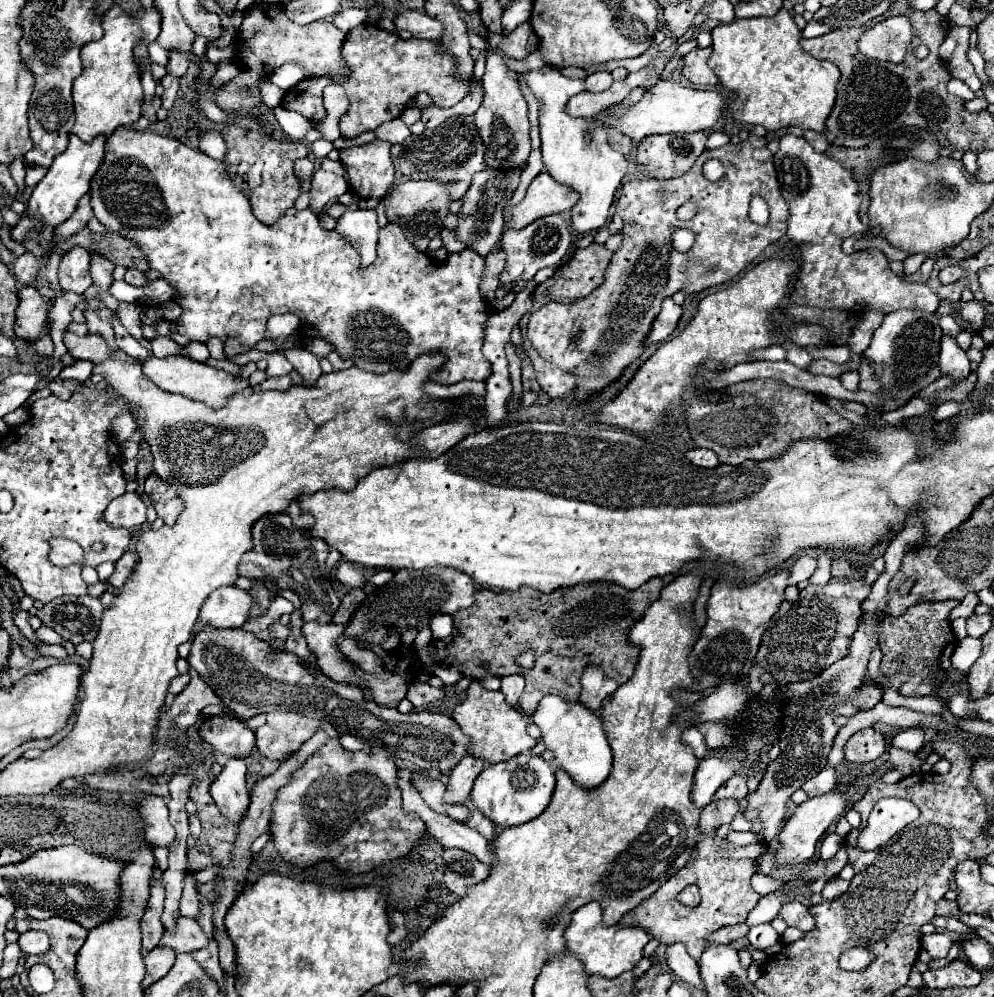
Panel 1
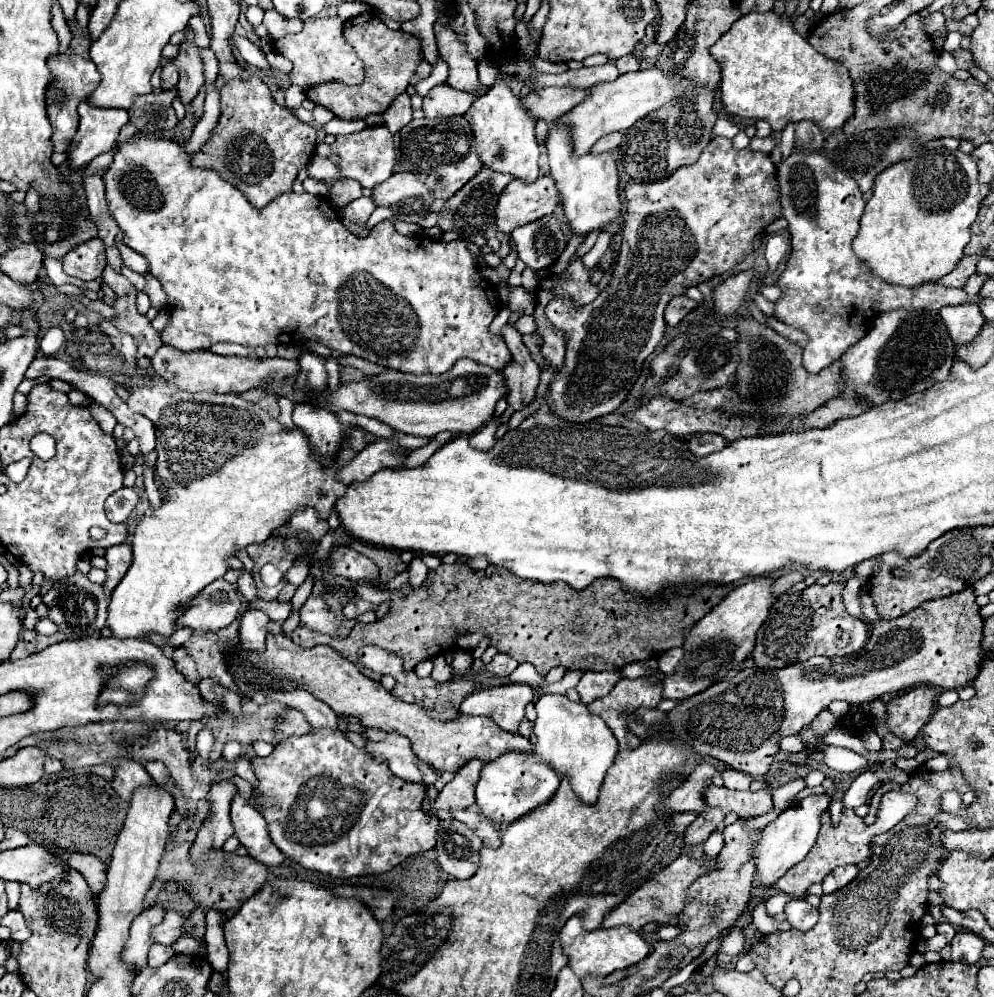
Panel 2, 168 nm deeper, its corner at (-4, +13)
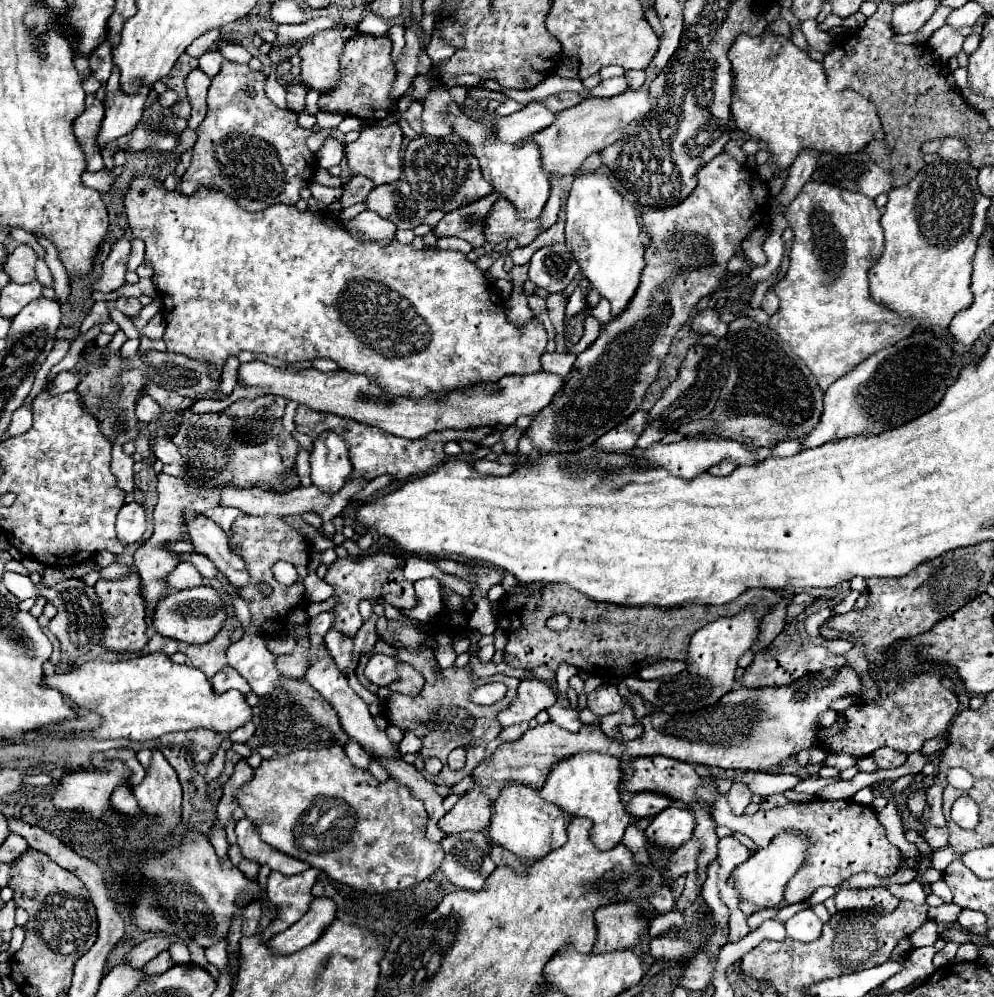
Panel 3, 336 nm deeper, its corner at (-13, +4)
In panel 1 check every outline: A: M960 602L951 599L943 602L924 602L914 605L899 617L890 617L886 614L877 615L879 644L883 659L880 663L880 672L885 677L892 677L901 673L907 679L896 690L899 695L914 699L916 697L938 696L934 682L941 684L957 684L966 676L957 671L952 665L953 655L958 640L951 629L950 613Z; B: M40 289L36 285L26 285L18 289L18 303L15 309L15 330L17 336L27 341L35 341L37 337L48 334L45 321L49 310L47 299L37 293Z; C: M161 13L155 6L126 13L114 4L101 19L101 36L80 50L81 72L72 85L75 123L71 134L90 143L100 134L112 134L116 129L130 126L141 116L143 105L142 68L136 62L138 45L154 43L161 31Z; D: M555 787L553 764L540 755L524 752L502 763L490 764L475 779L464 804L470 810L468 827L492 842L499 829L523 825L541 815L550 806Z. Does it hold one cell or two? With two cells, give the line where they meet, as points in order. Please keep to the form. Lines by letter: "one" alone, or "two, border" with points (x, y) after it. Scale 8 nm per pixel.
A: one
B: one
C: one
D: two, border (468, 799), (484, 814), (498, 829)

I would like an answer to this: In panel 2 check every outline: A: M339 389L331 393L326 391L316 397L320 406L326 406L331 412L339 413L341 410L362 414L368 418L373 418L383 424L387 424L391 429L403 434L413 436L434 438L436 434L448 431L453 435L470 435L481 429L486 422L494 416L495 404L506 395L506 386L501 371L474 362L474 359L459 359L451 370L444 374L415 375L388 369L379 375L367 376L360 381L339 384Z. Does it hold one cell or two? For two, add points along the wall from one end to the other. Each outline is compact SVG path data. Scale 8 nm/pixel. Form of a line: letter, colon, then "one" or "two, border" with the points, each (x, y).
A: one

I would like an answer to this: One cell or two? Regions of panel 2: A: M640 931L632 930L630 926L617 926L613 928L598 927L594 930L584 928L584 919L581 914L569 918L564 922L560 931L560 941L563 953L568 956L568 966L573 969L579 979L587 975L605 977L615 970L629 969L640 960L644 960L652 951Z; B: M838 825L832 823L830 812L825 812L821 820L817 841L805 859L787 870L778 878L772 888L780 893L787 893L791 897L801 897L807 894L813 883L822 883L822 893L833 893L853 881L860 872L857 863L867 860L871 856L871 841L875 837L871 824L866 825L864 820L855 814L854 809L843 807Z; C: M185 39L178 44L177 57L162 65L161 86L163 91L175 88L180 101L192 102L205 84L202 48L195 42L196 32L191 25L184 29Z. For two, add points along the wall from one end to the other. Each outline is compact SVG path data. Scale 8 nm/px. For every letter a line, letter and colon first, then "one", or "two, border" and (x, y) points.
A: one
B: two, border (854, 865), (843, 864), (835, 867), (822, 880), (822, 883)
C: two, border (174, 59), (175, 68), (178, 71), (175, 87)

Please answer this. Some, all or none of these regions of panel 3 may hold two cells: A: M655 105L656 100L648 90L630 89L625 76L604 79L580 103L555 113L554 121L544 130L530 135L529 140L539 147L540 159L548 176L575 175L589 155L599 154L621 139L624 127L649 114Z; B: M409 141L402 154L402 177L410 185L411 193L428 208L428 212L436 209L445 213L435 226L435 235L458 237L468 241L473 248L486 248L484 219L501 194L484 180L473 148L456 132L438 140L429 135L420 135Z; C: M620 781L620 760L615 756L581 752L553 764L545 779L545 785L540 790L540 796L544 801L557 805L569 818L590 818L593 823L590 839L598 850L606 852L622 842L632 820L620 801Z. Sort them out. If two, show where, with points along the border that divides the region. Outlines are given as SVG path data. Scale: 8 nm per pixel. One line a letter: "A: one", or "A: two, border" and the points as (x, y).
A: two, border (628, 87), (620, 94), (614, 96), (595, 97), (590, 95)
B: two, border (494, 191), (469, 203), (445, 213)
C: one

